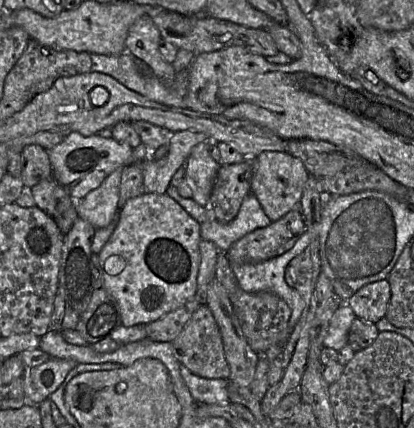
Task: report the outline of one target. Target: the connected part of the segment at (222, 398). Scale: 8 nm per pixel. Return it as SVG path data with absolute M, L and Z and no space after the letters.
M181 364L181 376L196 402L208 404L227 405L230 403L228 396L229 379L202 378Z

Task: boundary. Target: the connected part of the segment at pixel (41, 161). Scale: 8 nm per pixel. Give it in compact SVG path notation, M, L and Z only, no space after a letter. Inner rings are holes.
M37 144L23 148L21 179L28 189L46 179L52 178L52 166L48 151Z

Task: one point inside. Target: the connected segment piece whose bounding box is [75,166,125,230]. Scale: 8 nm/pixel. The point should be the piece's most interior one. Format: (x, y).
(98, 207)

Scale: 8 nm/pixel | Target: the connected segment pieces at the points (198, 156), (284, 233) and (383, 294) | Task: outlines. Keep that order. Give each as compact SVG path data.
M199 143L185 160L187 168L184 178L192 188L192 199L200 206L208 203L220 167L210 155L209 144L212 143Z
M299 208L276 222L237 240L225 253L229 264L258 263L289 251L304 233L306 225Z
M387 279L363 286L347 304L357 318L375 324L386 316L390 298L391 290Z

